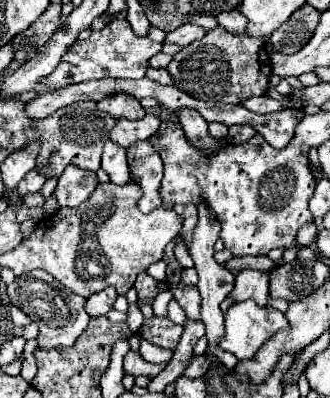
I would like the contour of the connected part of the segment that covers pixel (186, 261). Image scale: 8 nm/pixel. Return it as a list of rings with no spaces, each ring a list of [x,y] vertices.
[[[177,245],[177,247],[175,247],[175,259],[177,259],[177,263],[179,263],[183,269],[193,267],[191,255],[189,255],[189,251],[187,251],[187,247],[185,247],[185,245]]]

